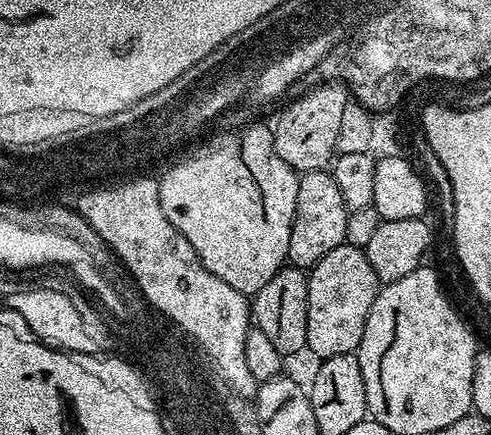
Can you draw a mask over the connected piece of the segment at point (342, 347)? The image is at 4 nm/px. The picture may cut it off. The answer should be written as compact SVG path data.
M342 245L331 249L308 272L307 289L307 341L305 345L323 359L352 355L363 341L367 313L375 305L379 284L371 261L367 261L360 247Z

